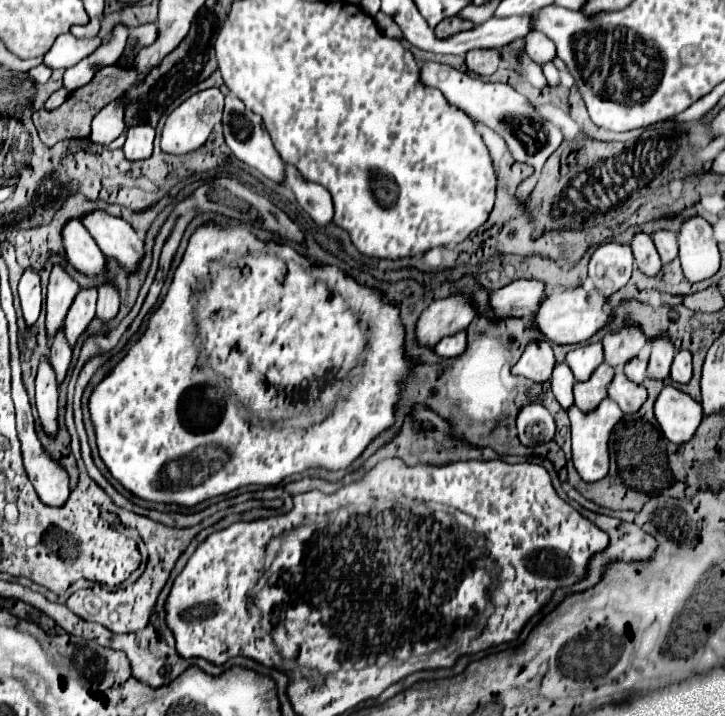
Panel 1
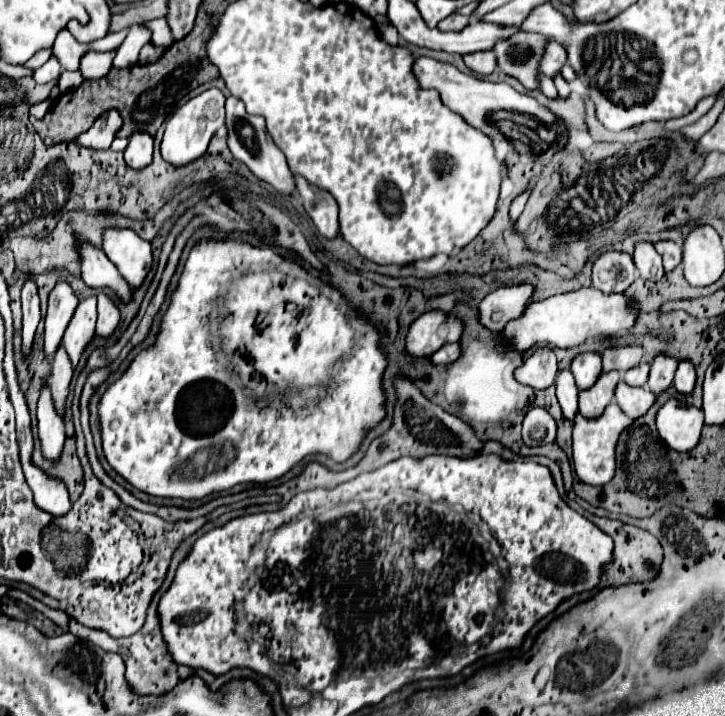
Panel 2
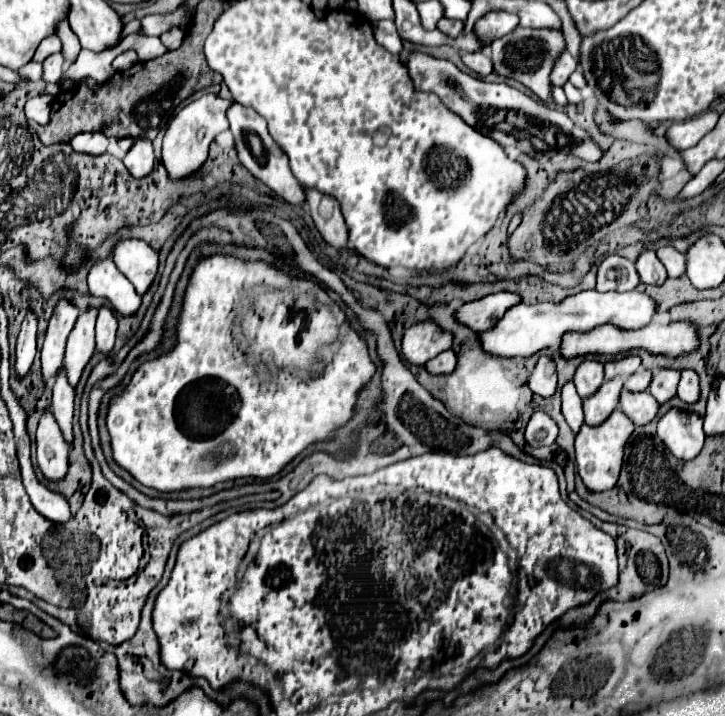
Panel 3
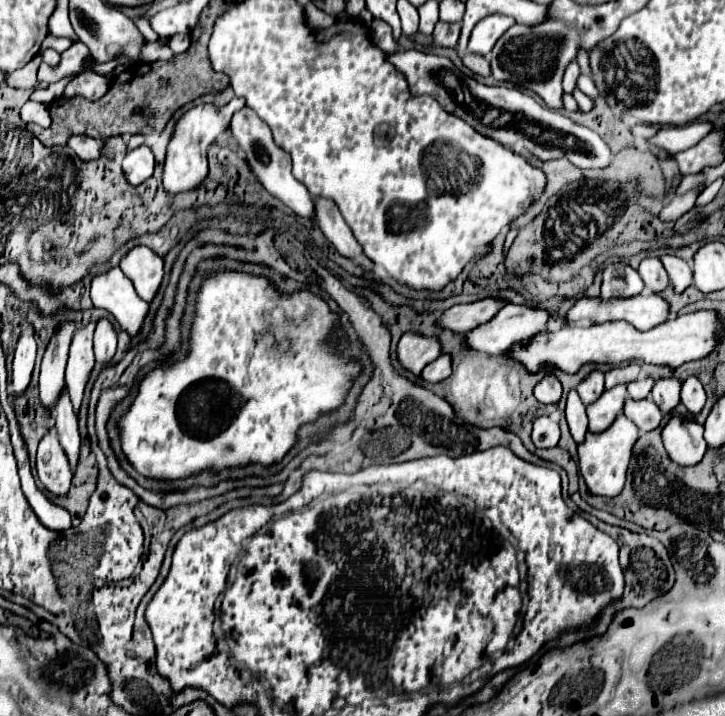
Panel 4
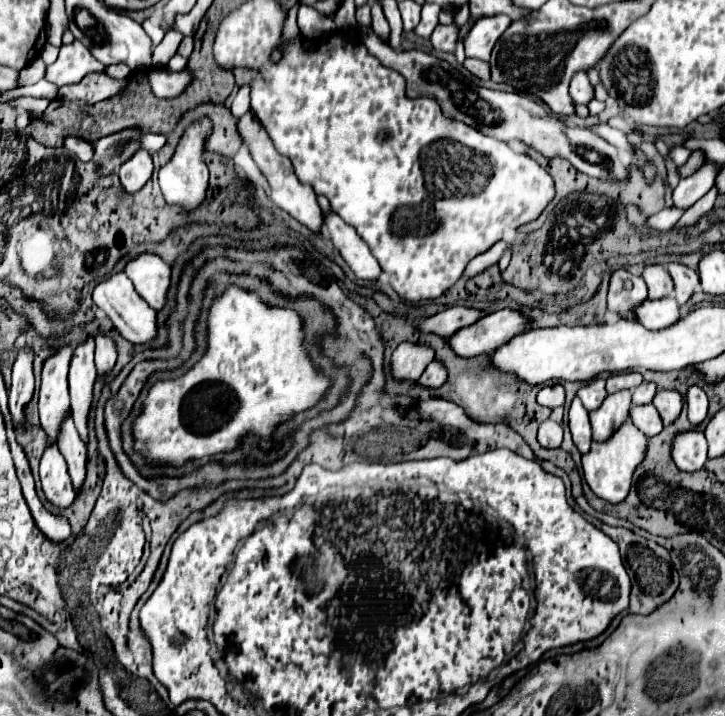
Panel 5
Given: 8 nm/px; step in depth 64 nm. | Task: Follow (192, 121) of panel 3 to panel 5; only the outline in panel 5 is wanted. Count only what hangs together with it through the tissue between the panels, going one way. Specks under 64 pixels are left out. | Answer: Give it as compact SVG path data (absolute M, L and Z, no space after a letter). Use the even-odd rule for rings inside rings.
M210 118L194 120L182 134L172 158L160 170L160 188L168 204L180 204L184 210L194 210L206 200L208 190L208 168L204 164L204 146L212 136Z

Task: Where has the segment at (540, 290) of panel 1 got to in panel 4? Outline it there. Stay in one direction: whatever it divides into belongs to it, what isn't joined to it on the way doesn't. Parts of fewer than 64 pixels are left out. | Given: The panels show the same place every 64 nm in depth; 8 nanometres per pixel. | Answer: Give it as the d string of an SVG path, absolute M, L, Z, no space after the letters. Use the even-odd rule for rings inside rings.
M484 298L472 304L458 304L452 306L450 310L446 310L438 324L450 328L452 332L470 332L480 324L486 324L488 320L492 320L492 316L496 316L496 312L500 312L500 308L504 308L508 304L508 300L502 298Z

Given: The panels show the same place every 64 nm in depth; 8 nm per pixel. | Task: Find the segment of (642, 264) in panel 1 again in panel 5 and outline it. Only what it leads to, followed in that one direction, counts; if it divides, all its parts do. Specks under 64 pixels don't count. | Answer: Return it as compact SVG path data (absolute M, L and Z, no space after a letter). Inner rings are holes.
M648 264L644 268L644 272L642 272L642 278L644 278L646 286L648 286L648 296L652 300L664 298L664 296L674 292L672 278L670 278L668 270L662 264Z

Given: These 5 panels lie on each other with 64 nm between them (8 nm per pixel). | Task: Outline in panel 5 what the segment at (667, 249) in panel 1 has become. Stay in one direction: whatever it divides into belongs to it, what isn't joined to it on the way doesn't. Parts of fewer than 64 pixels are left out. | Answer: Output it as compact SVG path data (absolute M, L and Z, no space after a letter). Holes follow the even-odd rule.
M668 262L666 270L670 272L672 280L674 280L674 296L678 300L678 304L682 306L682 312L690 312L690 306L686 304L692 296L692 292L698 286L698 274L696 270L680 264L680 262Z

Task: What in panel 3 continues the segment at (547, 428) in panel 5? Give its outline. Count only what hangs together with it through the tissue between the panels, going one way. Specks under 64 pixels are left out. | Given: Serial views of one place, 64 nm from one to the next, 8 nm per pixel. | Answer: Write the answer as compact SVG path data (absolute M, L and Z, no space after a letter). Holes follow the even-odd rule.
M536 410L528 424L526 424L526 430L524 430L524 438L530 446L538 448L538 446L550 446L554 444L558 436L558 426L556 422L542 410Z

